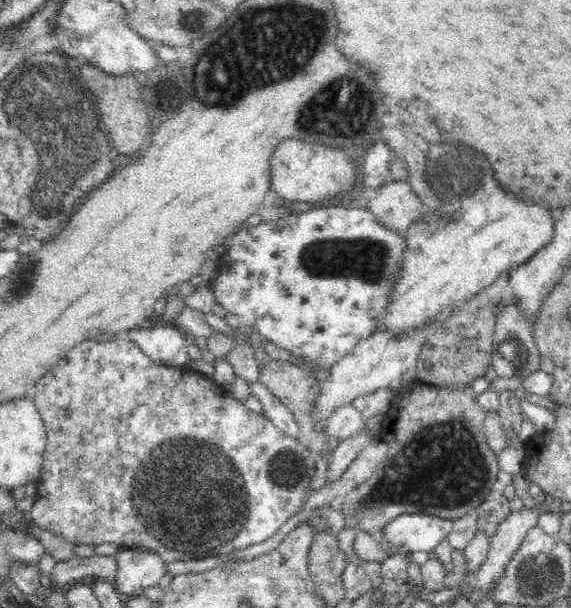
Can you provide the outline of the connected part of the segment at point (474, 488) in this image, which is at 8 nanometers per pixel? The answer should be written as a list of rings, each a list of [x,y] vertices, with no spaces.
[[[413,380],[410,383],[401,385],[398,392],[395,393],[395,399],[393,400],[392,406],[386,413],[386,416],[381,417],[378,423],[381,427],[380,435],[382,439],[388,441],[390,445],[389,451],[387,452],[384,462],[380,464],[380,468],[366,480],[357,486],[348,496],[344,502],[343,508],[340,512],[345,516],[345,527],[355,527],[359,530],[364,530],[374,537],[374,540],[381,538],[381,531],[385,528],[390,521],[394,520],[397,516],[402,514],[428,514],[442,518],[448,518],[457,520],[462,518],[468,511],[476,510],[482,502],[484,497],[488,496],[488,493],[495,487],[498,486],[497,474],[499,472],[499,464],[497,461],[497,454],[490,450],[488,443],[486,442],[486,435],[484,430],[485,416],[487,412],[482,408],[481,404],[478,404],[475,400],[476,394],[472,391],[472,386],[460,387],[457,389],[450,389],[450,387],[436,387],[421,382],[420,380]]]

